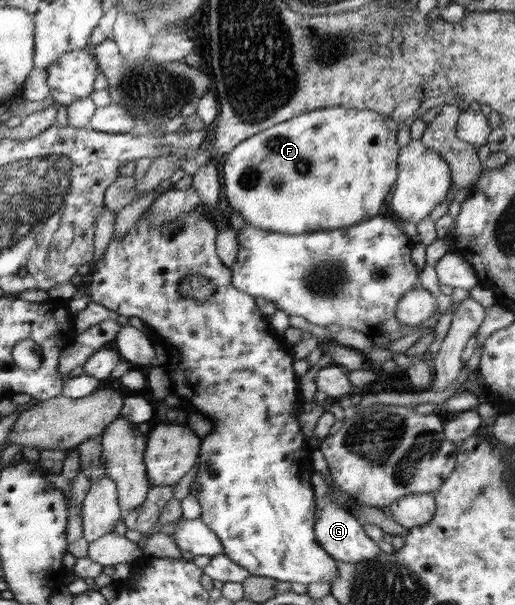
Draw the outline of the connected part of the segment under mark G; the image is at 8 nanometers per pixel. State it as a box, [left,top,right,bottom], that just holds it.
[310,471,382,563]

